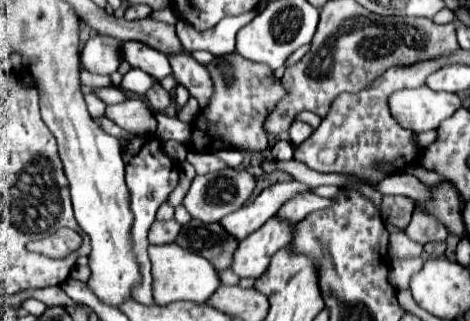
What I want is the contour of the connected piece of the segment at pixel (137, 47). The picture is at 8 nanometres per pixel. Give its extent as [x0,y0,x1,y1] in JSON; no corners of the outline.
[120,41,170,79]

